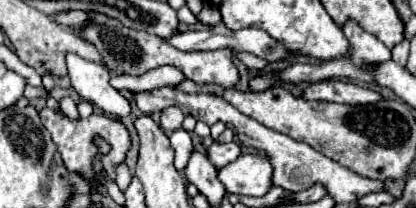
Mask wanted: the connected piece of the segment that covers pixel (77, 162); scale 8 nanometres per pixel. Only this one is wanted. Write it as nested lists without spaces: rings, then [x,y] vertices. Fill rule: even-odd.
[[[42,108],[40,110],[40,120],[44,124],[44,128],[50,132],[60,156],[62,156],[62,162],[64,162],[64,168],[68,172],[76,172],[80,174],[84,180],[90,182],[90,192],[96,188],[98,182],[102,182],[104,178],[108,180],[116,180],[116,166],[122,164],[126,160],[126,152],[130,150],[130,144],[132,144],[132,138],[130,138],[130,132],[128,128],[116,120],[116,118],[110,118],[106,114],[92,114],[88,118],[78,118],[78,120],[70,120],[66,114],[62,114],[60,110],[50,110],[50,108]],[[94,138],[102,138],[110,144],[110,152],[108,154],[100,154]],[[94,158],[98,158],[102,162],[102,172],[98,172],[94,168]]]

